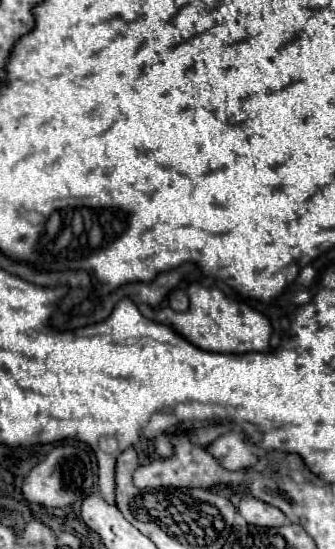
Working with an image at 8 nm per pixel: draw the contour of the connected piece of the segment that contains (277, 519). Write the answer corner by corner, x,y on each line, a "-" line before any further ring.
252,495
242,497
238,511
250,525
282,527
286,523
286,515
280,509
276,509
268,503
260,503
258,499
252,499

